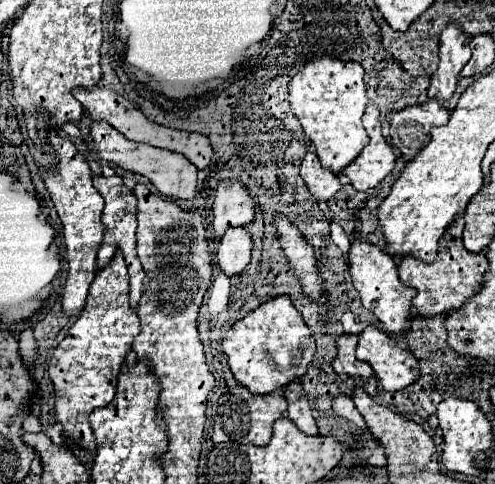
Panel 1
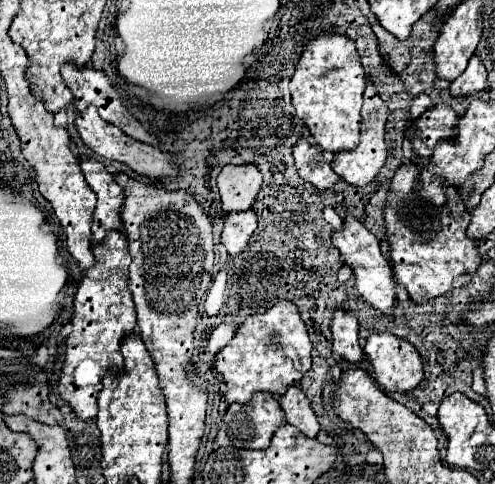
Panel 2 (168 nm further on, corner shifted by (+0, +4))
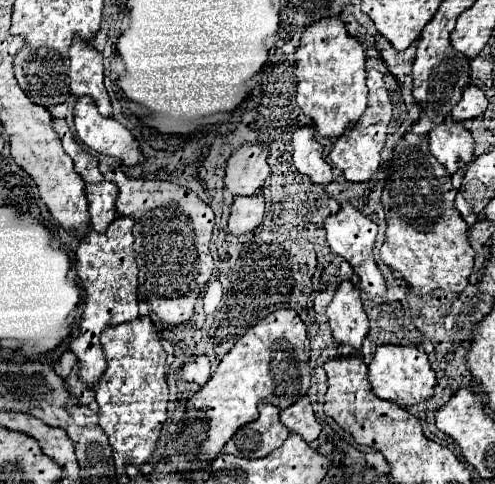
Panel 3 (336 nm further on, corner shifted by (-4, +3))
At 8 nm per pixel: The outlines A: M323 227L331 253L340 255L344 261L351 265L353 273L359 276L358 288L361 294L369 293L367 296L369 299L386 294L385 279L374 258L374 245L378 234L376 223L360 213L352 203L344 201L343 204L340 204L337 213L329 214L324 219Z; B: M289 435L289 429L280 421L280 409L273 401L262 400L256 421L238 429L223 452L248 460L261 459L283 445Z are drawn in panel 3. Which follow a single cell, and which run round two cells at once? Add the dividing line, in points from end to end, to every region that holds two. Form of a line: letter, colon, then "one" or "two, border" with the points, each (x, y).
A: one
B: one

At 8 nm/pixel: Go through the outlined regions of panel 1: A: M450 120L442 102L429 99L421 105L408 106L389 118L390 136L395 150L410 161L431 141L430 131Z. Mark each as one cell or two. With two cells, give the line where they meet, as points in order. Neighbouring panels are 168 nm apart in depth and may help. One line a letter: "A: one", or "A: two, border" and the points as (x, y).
A: one

